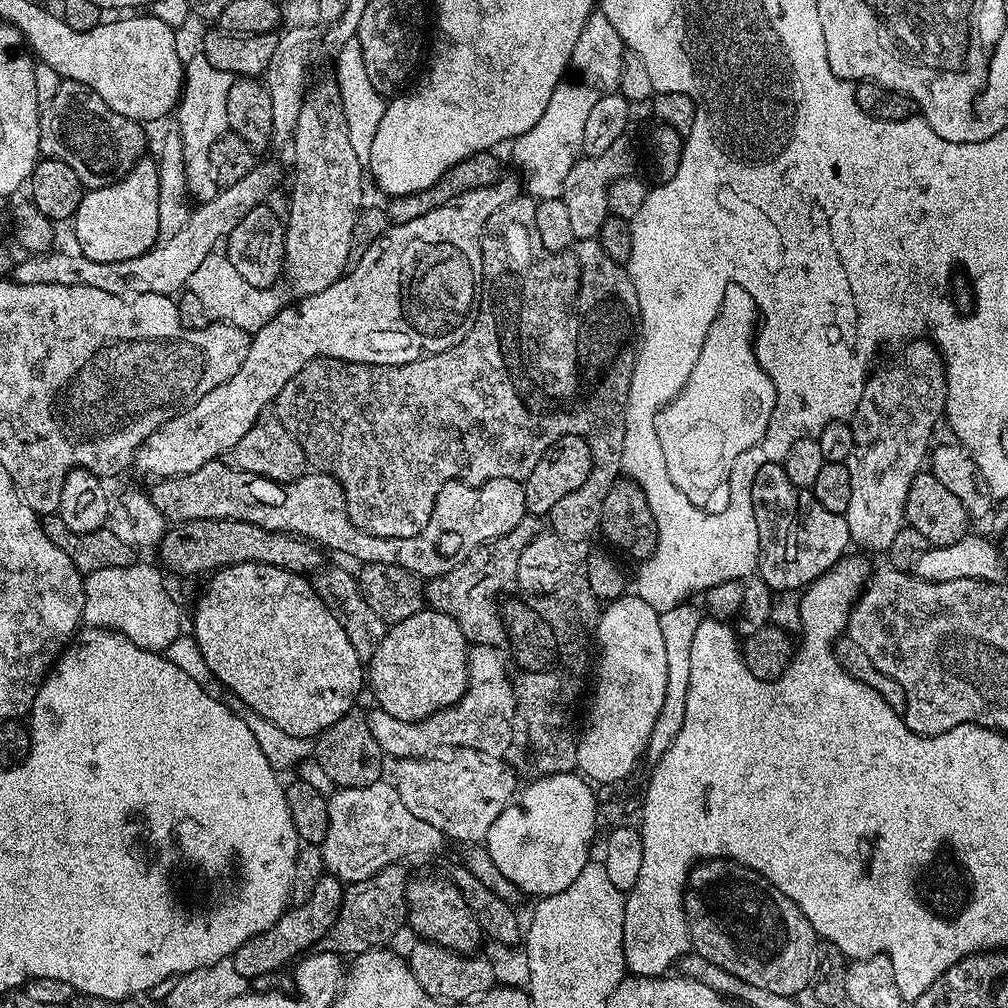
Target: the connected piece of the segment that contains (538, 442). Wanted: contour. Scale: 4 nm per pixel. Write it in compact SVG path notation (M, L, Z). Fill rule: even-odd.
M527 194L506 202L486 222L480 239L482 250L482 288L480 289L480 308L476 311L474 326L452 348L436 352L433 356L421 356L419 360L398 366L378 366L377 364L355 364L345 360L321 358L311 360L282 390L274 401L275 419L282 422L286 431L294 436L302 446L309 465L317 472L325 472L342 486L346 494L346 508L350 522L363 532L369 532L382 538L410 538L430 522L430 514L434 510L436 495L444 484L451 480L462 480L466 484L484 484L494 478L514 478L524 481L538 466L542 454L550 445L556 443L556 434L560 428L568 426L584 426L596 428L596 434L614 434L618 444L624 444L624 415L630 390L631 370L636 361L638 333L640 331L640 311L638 310L638 294L634 294L634 282L627 274L625 265L614 262L602 250L599 239L576 240L571 248L562 252L551 252L542 246L542 238L538 238L538 226L534 222L537 201ZM616 368L624 368L619 376ZM564 416L578 416L596 420L594 424L566 424Z

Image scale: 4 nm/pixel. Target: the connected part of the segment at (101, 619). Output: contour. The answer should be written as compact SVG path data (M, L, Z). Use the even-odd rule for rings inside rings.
M137 562L87 573L84 576L83 623L89 628L110 628L113 632L121 632L130 638L130 642L148 652L167 653L167 648L180 636L180 608L164 585L165 573L153 564Z

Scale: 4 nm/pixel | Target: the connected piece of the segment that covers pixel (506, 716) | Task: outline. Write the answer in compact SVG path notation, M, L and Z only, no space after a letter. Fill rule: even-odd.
M472 644L468 650L468 689L455 704L439 708L437 712L418 722L402 722L394 714L373 707L367 713L370 734L378 741L385 757L414 760L427 757L435 748L469 748L484 756L503 757L512 741L512 723L516 713L516 689L512 686L509 665L499 648Z

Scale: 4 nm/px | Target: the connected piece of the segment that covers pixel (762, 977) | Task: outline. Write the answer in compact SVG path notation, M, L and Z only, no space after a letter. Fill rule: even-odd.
M717 858L697 863L684 886L684 917L688 920L691 951L714 962L714 966L722 966L722 970L734 978L758 986L758 990L770 990L770 994L793 998L799 997L799 992L809 987L816 958L817 934L802 910L794 906L786 894L765 883L761 872L750 870L734 860Z

